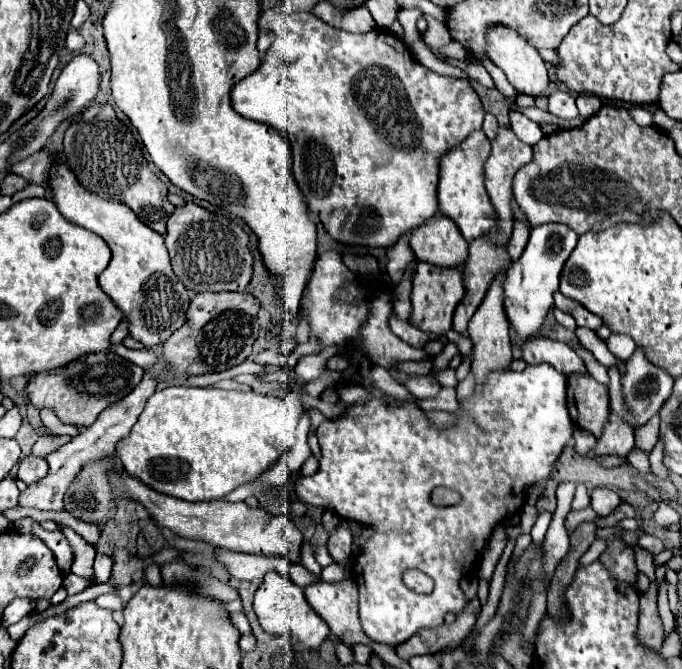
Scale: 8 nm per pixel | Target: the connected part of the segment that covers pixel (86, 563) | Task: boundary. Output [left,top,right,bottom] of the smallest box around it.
[58,523,94,581]

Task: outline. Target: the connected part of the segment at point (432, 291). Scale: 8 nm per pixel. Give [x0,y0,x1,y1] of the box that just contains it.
[410,261,464,335]

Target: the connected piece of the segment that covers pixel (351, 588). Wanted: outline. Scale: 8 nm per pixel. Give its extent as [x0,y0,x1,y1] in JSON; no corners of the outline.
[304,579,372,647]

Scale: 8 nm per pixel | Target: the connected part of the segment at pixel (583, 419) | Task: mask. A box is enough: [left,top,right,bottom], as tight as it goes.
[568,375,610,435]

